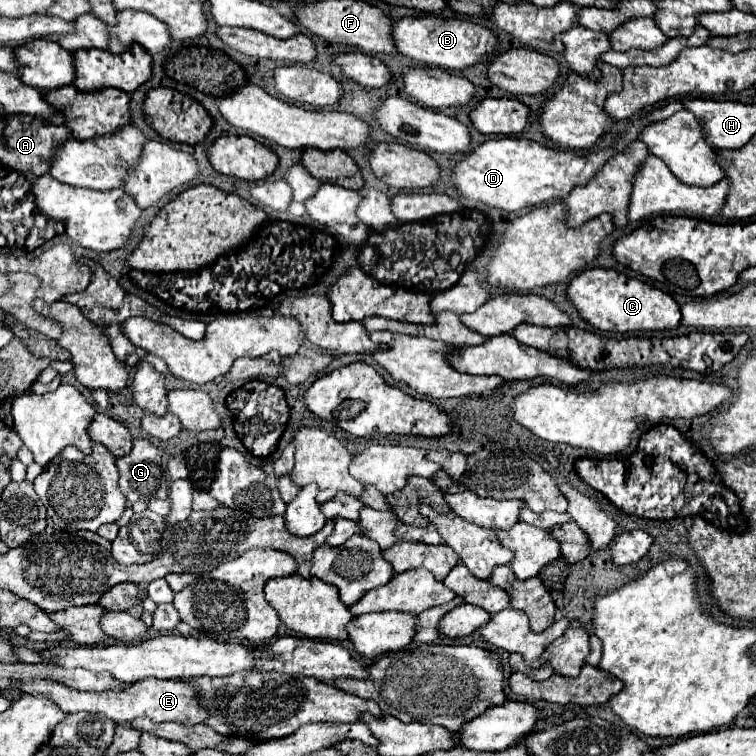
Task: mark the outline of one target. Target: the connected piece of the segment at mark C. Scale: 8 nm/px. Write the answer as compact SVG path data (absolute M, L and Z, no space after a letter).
M587 268L571 280L565 294L579 312L581 320L603 332L627 334L639 330L671 330L677 328L681 320L679 306L669 294L641 280L627 278L625 274L619 274L615 270Z

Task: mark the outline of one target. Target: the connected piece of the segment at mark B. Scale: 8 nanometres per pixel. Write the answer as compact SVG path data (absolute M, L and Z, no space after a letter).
M421 16L421 18L399 18L393 22L393 42L399 54L411 58L415 64L437 66L445 70L469 68L487 58L497 46L497 38L485 26L479 26L469 20L457 18L439 18L439 16Z

